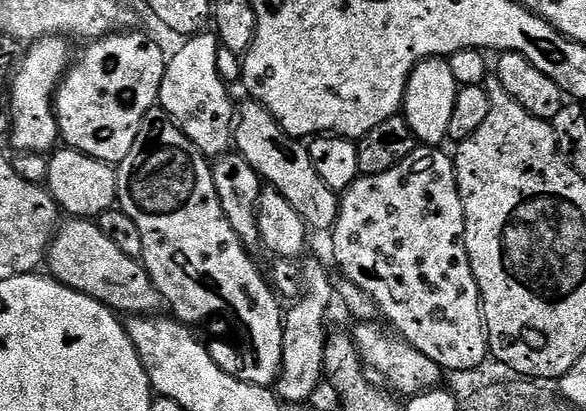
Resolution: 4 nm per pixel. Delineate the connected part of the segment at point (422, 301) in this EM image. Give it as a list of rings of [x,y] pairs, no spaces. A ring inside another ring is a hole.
[[[419,145],[410,155],[405,156],[402,163],[395,165],[395,169],[387,169],[387,173],[379,173],[378,175],[361,175],[340,196],[339,217],[331,232],[333,259],[341,266],[340,274],[355,285],[359,285],[359,289],[363,289],[363,293],[371,296],[377,302],[378,312],[389,318],[390,324],[388,323],[388,326],[400,335],[406,343],[410,343],[412,347],[419,349],[419,353],[423,353],[423,357],[431,357],[431,361],[435,361],[435,365],[439,365],[442,372],[445,373],[449,373],[449,371],[473,371],[484,359],[490,358],[489,334],[485,332],[485,318],[481,308],[479,285],[471,273],[471,261],[467,257],[463,197],[459,193],[453,161],[454,156],[450,152],[448,155],[445,149],[441,147]]]

